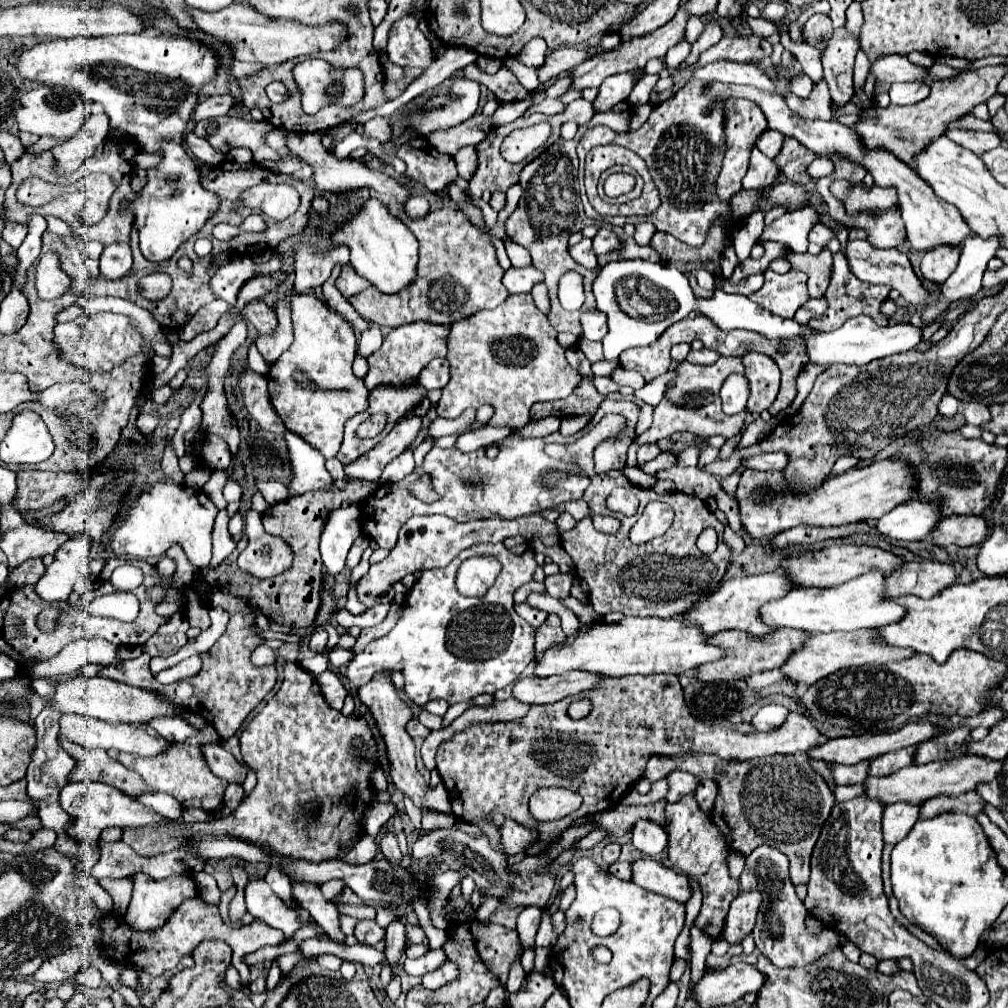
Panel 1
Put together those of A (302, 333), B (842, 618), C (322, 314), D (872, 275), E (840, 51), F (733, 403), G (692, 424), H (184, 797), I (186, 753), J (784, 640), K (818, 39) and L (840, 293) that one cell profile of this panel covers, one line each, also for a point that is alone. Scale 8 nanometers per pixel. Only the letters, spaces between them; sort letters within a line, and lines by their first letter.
A C
B
D
E
F
G
H I
J
K
L

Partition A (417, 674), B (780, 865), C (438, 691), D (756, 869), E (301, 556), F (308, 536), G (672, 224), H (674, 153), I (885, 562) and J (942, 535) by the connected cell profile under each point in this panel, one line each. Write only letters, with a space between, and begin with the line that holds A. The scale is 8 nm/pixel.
A C
B D
E F
G H
I
J

